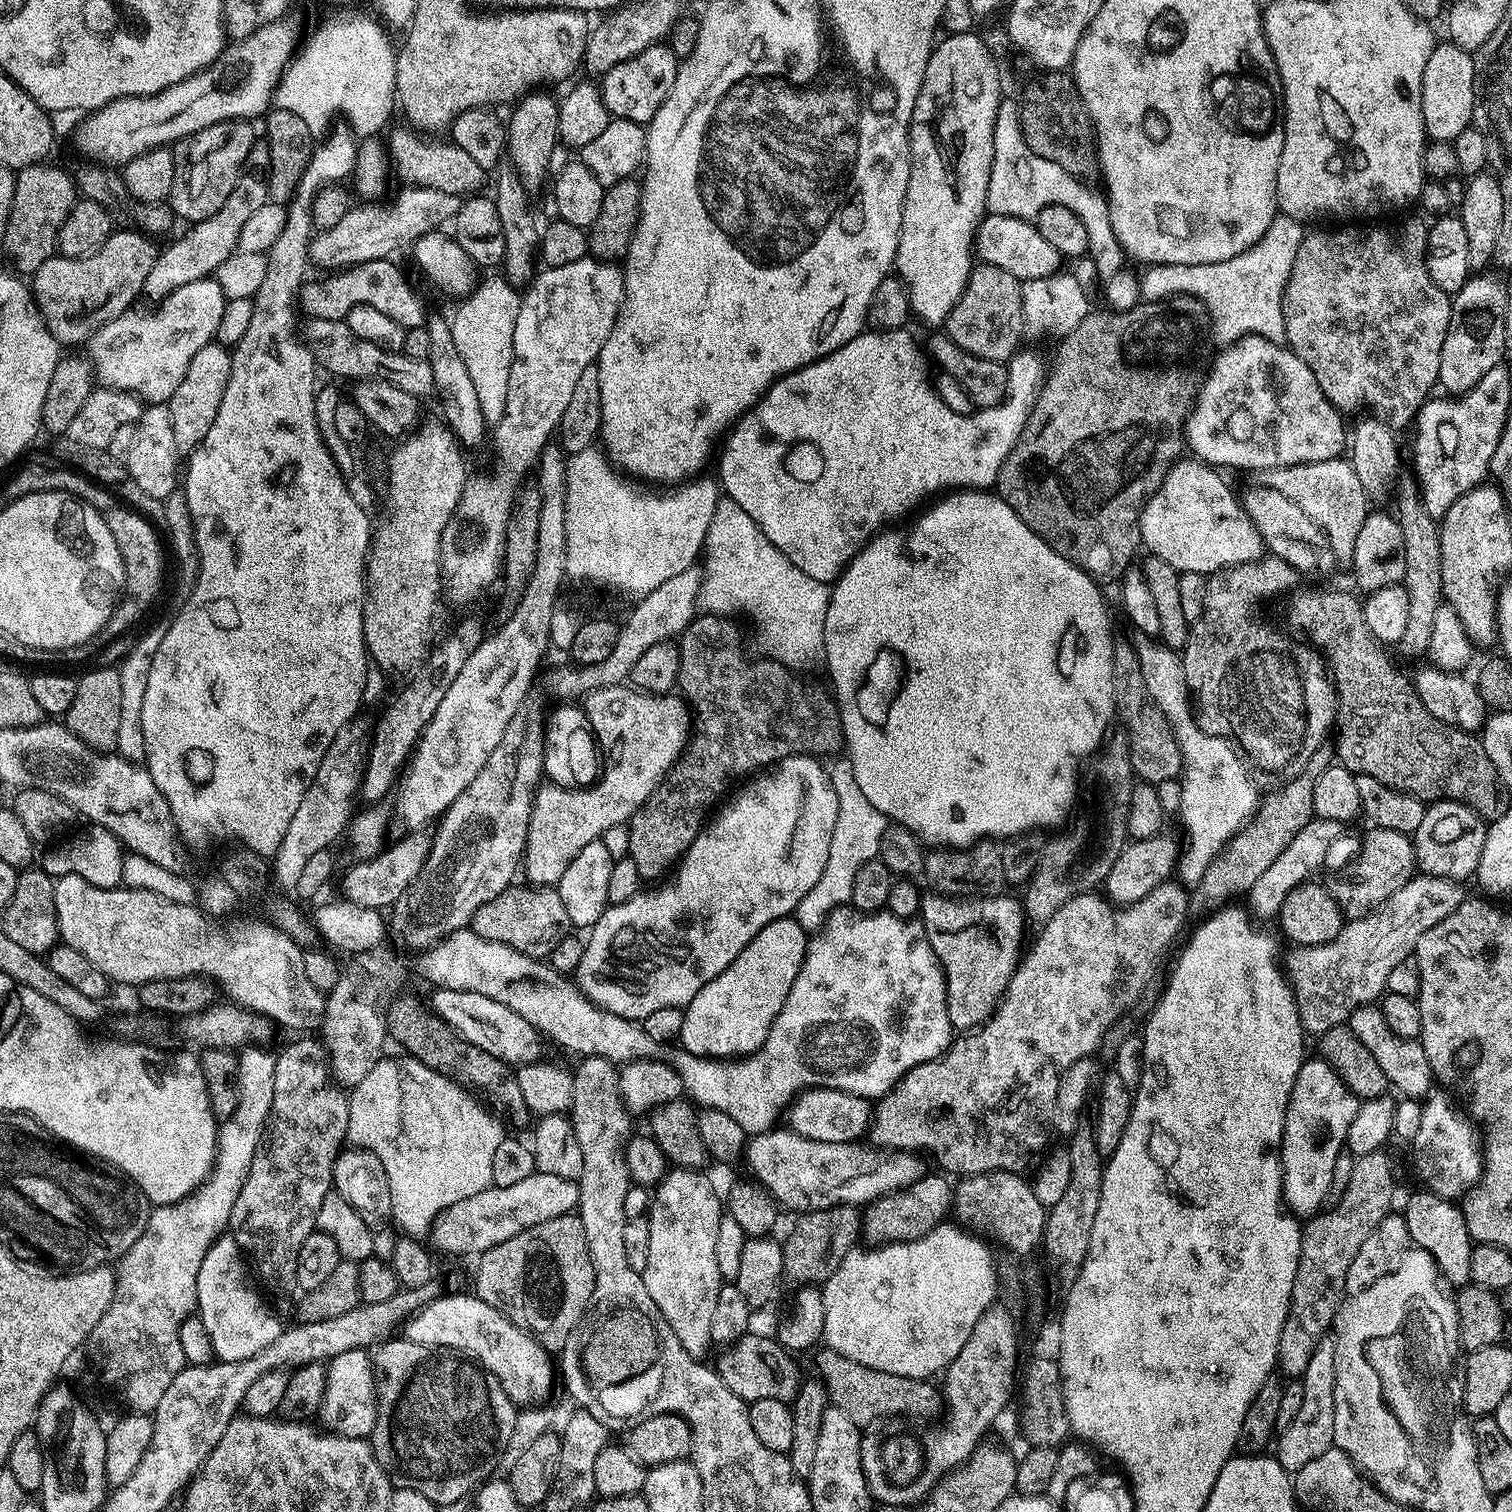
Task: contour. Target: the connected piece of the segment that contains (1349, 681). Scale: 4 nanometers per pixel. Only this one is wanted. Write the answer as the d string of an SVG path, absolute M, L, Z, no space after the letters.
M1293 591L1287 597L1288 609L1284 616L1288 619L1289 626L1294 631L1301 632L1305 636L1303 639L1323 655L1330 673L1332 687L1336 689L1339 712L1338 731L1335 733L1335 759L1341 766L1350 769L1353 774L1378 778L1378 782L1425 802L1458 800L1482 818L1499 816L1502 811L1502 781L1490 758L1486 758L1486 750L1479 739L1473 733L1464 732L1461 728L1434 718L1434 714L1430 714L1430 710L1422 706L1413 681L1409 677L1407 680L1388 661L1388 656L1384 653L1387 651L1372 639L1372 631L1366 626L1363 603L1359 599L1355 600L1348 592L1300 591Z

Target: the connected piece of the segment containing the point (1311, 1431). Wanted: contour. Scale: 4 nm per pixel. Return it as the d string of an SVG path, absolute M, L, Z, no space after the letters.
M1325 1338L1318 1342L1314 1354L1310 1354L1310 1362L1306 1362L1304 1375L1298 1380L1302 1386L1302 1406L1298 1406L1298 1414L1294 1414L1294 1422L1290 1422L1290 1426L1286 1426L1286 1430L1279 1433L1275 1441L1275 1458L1290 1474L1306 1466L1306 1462L1314 1462L1318 1454L1333 1447L1335 1345L1335 1339Z

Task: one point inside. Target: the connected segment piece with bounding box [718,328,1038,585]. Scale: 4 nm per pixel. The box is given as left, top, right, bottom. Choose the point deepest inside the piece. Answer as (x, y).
(830, 451)

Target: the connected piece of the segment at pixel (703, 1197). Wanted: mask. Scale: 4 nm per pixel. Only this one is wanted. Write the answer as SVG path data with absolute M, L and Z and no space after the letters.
M673 1167L655 1185L646 1213L650 1258L646 1258L642 1273L654 1306L662 1310L666 1322L670 1322L670 1330L678 1334L678 1342L697 1358L707 1357L708 1348L713 1347L710 1317L722 1283L714 1250L718 1243L722 1196L704 1174L695 1168Z

